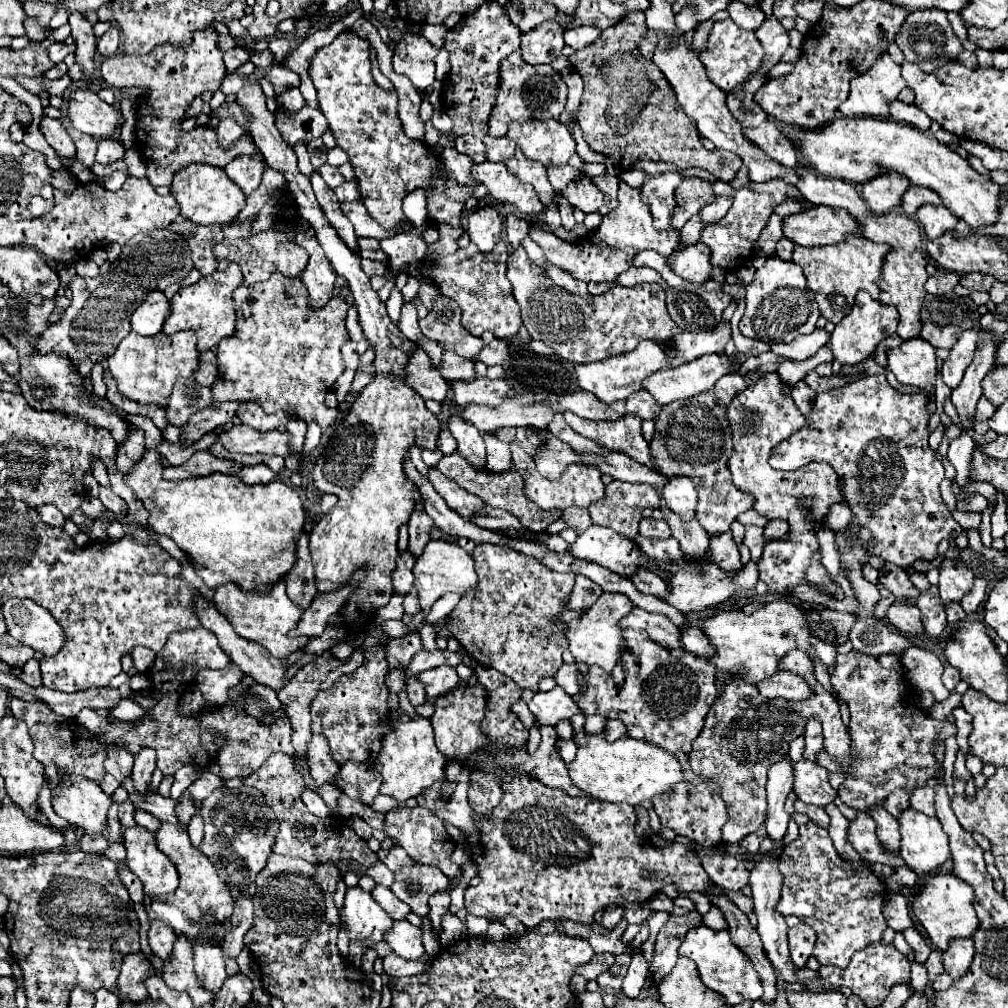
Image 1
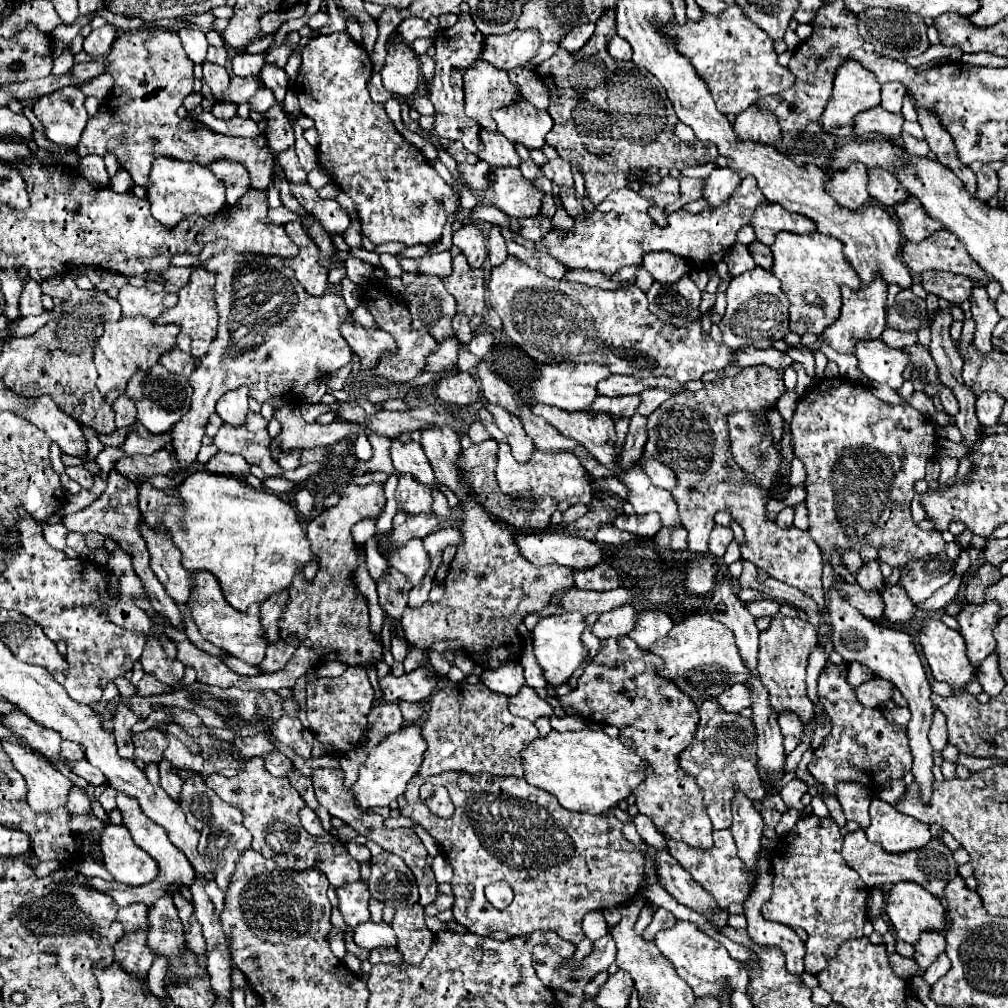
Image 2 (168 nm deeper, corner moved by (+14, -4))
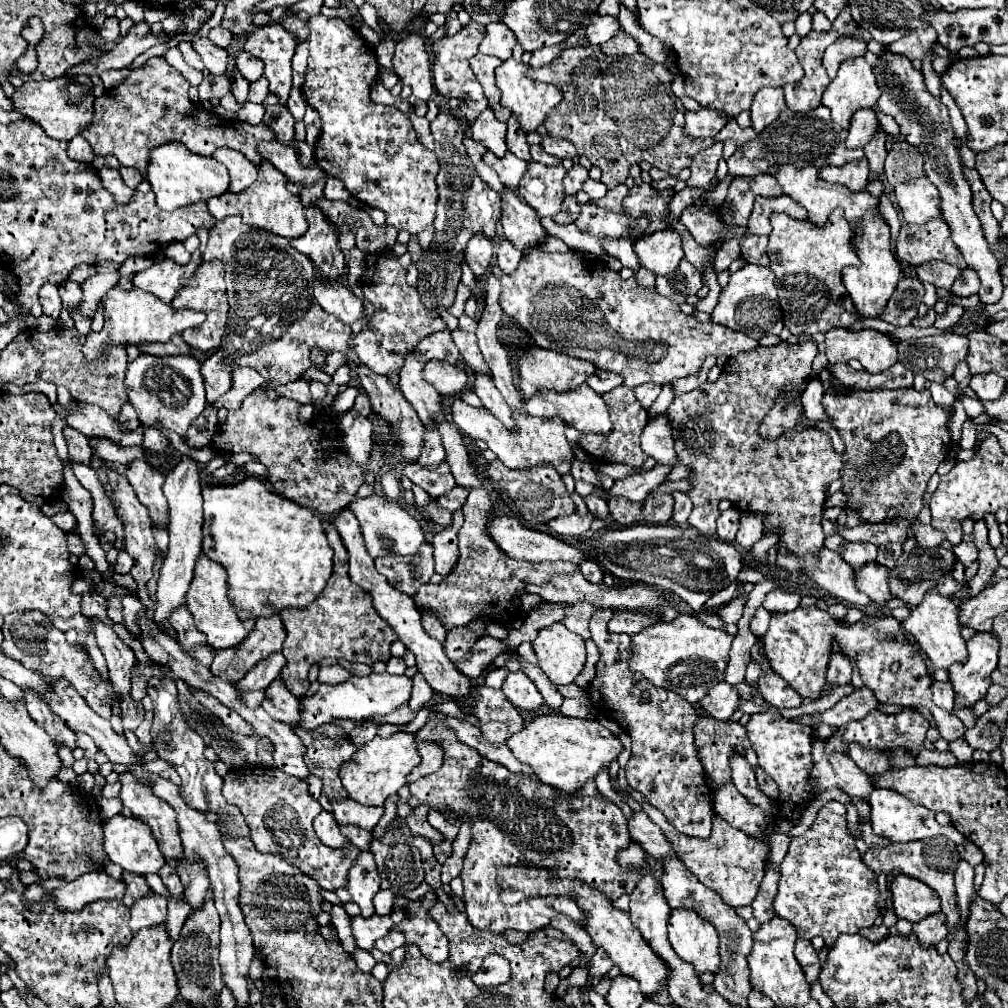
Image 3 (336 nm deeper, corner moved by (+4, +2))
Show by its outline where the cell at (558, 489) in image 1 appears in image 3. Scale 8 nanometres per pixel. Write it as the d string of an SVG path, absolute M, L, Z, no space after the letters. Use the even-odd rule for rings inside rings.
M456 398L454 404L452 404L454 424L464 434L468 434L470 438L484 440L488 444L488 448L498 456L498 460L504 462L504 466L514 468L514 470L522 470L522 468L532 468L534 464L548 462L558 470L558 474L570 472L570 464L574 460L574 450L564 436L564 422L558 416L554 416L554 418L534 418L534 416L528 416L528 414L522 414L522 412L512 412L512 418L516 422L514 430L506 428L496 416L486 412L484 406L474 408L474 406L462 402L460 398Z

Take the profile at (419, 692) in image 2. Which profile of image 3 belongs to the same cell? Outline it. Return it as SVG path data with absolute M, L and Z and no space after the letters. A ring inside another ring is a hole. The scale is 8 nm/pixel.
M388 672L382 674L370 674L364 678L352 676L342 684L328 686L320 684L318 692L312 696L306 696L300 700L300 726L306 730L314 730L318 726L330 724L332 720L354 720L360 722L372 714L388 714L396 710L398 706L406 704L410 700L412 692L412 680L406 676L390 676Z

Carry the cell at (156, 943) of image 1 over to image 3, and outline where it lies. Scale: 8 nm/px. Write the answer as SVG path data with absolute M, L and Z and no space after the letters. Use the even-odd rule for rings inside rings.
M124 872L122 874L122 882L126 884L126 894L122 898L122 902L130 908L134 904L134 900L150 894L150 886L146 884L144 876L134 876L132 872Z

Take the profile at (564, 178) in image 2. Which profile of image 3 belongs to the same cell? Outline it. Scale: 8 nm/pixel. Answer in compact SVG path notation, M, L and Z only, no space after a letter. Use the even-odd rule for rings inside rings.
M544 134L542 136L542 148L548 154L554 154L558 158L572 158L576 156L576 148L572 142L560 138L560 136L552 136L552 134Z

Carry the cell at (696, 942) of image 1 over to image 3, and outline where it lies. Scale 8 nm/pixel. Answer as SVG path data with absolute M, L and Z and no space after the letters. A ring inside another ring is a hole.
M686 908L672 910L668 940L674 952L690 962L698 974L718 972L718 932L700 914Z

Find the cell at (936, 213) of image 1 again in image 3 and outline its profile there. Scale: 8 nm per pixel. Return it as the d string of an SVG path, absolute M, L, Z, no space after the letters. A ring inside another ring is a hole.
M926 176L898 184L894 194L906 222L926 224L932 218L938 218L938 190Z

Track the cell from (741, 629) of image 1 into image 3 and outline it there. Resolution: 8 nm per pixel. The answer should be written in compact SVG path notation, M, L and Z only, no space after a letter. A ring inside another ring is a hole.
M682 614L672 622L658 622L634 634L628 666L632 672L640 672L656 688L670 690L694 704L694 700L706 696L710 684L724 680L724 666L732 640L734 636L724 630L708 628L696 616Z

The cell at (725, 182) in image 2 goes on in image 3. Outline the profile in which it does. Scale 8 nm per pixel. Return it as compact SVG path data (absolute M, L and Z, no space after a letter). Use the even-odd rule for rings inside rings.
M820 106L816 110L810 110L806 114L792 112L790 108L784 108L774 124L766 126L760 134L760 138L750 140L742 146L742 150L736 150L728 158L728 172L732 176L758 176L766 172L770 166L780 166L780 164L794 164L796 168L824 168L824 166L842 166L850 160L862 158L864 152L858 150L848 150L844 140L846 140L846 130L838 128L834 120L830 120L830 110L826 106Z

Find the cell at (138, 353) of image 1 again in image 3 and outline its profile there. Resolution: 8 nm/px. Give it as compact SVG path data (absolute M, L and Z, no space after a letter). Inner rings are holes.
M114 286L112 290L106 292L106 296L102 298L102 304L104 304L104 328L100 332L90 330L86 334L86 342L82 348L86 360L104 358L106 356L106 350L104 350L106 344L124 346L124 342L130 342L130 344L166 342L166 340L170 340L170 336L174 332L184 332L186 328L194 328L194 326L202 324L202 320L206 320L206 314L202 314L202 312L174 310L170 304L164 304L154 294L144 292L136 286L132 290L122 290L122 288Z

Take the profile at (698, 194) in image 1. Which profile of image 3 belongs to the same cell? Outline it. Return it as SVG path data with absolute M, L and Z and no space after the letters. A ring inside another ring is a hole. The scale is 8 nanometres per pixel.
M642 184L642 186L632 186L630 194L622 200L622 210L624 216L628 218L648 218L648 228L646 228L646 236L666 228L666 224L662 222L662 216L668 210L668 200L670 200L672 192L670 190L656 190L650 184Z

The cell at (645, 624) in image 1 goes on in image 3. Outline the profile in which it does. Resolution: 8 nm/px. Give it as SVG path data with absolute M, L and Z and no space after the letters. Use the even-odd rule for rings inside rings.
M574 602L574 604L568 604L566 608L566 614L562 618L562 624L566 624L568 630L580 634L584 640L590 638L590 630L588 630L588 622L590 622L590 616L594 614L596 606L592 606L590 602Z

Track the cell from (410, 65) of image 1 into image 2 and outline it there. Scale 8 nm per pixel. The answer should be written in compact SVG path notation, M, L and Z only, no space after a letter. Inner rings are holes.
M404 42L388 46L388 56L382 68L382 84L386 90L412 96L418 88L418 56Z

